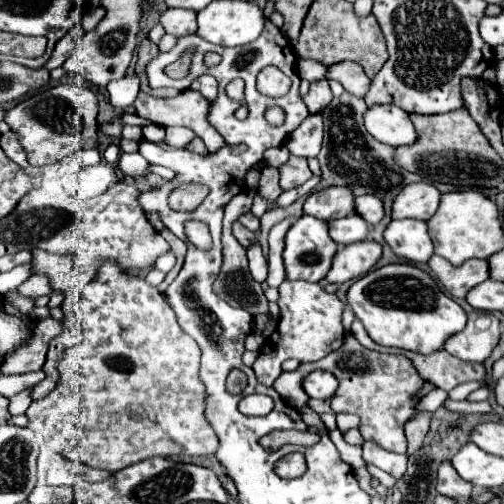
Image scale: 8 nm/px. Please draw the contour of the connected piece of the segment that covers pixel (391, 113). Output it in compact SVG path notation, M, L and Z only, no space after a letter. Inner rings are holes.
M395 105L371 107L365 113L365 127L377 141L391 147L413 145L419 137L409 115Z

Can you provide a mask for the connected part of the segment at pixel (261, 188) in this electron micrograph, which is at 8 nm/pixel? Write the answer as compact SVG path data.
M273 167L261 169L261 179L259 179L257 191L259 191L261 197L265 197L271 203L281 195L281 189L277 185L277 169L273 169Z

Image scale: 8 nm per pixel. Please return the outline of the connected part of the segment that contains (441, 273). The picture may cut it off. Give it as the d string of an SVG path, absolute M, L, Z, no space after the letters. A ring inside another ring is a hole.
M433 255L429 259L431 271L437 275L445 291L453 297L465 297L475 285L489 279L489 261L485 259L469 259L463 265L451 265L447 259Z

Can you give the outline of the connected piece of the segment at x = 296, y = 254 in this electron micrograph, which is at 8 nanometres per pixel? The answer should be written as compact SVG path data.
M303 215L303 217L297 219L297 223L287 231L287 237L285 237L283 261L285 261L287 279L303 279L303 281L319 283L321 279L327 277L335 253L337 253L337 243L329 237L327 221L321 221L321 219L311 217L311 215Z

